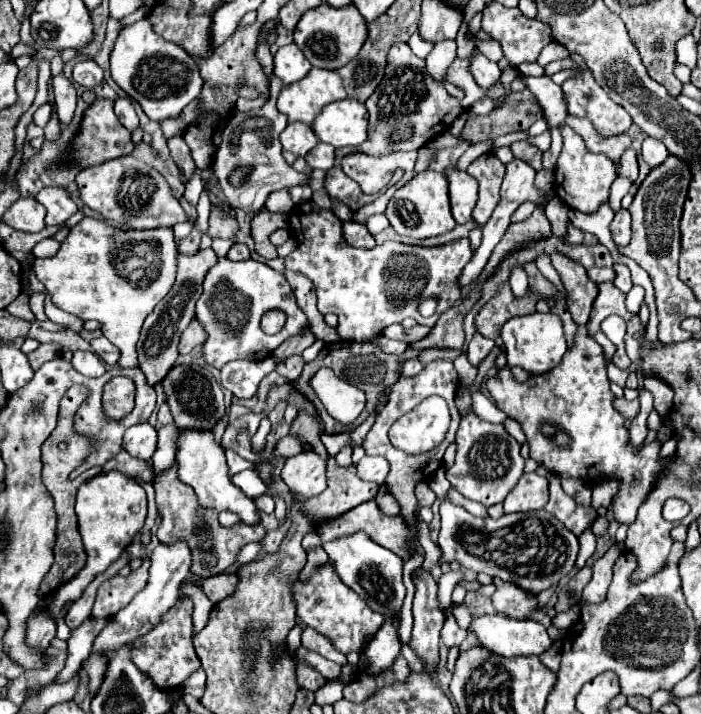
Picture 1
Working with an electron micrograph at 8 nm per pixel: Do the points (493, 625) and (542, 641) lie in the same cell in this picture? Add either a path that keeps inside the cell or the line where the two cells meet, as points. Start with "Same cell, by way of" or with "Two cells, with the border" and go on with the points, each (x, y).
Same cell, by way of (518, 641)

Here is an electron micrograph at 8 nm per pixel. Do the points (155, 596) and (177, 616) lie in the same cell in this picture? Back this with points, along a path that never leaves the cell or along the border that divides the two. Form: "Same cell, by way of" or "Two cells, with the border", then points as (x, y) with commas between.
Two cells, with the border (132, 644), (135, 640), (145, 637), (154, 627), (157, 627), (158, 623), (161, 623), (162, 615), (165, 615), (166, 611), (169, 611), (180, 601)

